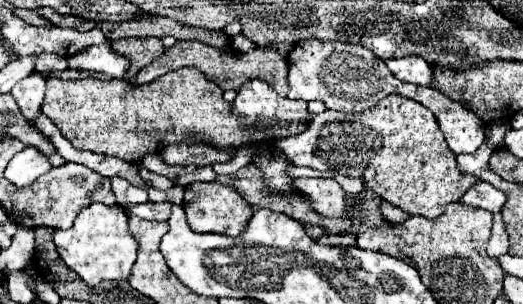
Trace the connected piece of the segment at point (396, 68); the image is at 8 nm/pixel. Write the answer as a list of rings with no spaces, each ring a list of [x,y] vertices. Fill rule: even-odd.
[[[405,56],[405,58],[391,58],[385,62],[387,68],[403,82],[417,84],[417,86],[431,86],[433,82],[433,68],[419,56]]]

